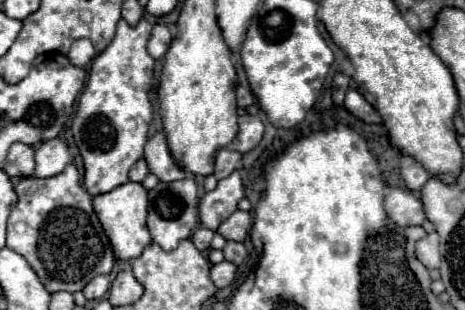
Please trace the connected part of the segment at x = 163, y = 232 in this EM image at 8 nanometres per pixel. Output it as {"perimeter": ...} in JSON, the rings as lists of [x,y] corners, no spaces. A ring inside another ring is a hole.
{"perimeter":[[[180,179],[174,183],[162,183],[148,191],[148,229],[164,251],[172,251],[182,239],[188,239],[198,223],[198,187],[194,179]]]}

